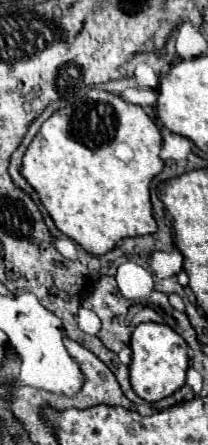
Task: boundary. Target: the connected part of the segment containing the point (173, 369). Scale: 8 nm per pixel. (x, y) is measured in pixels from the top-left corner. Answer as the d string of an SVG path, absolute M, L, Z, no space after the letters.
M156 322L136 326L130 338L130 348L132 348L132 362L128 366L130 384L140 398L144 398L146 402L156 402L184 386L188 370L188 344L170 326Z

